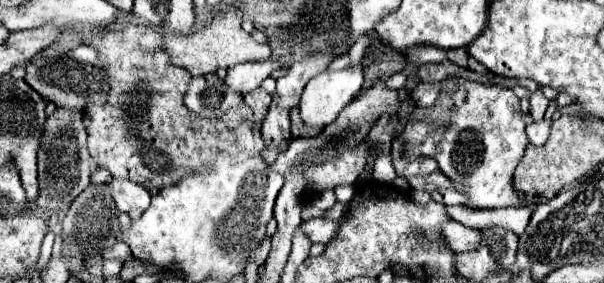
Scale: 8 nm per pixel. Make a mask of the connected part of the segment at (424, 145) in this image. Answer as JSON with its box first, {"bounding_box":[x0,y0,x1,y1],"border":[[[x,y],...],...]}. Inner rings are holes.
{"bounding_box":[400,79,534,209],"border":[[[456,79],[460,85],[454,93],[448,93],[456,103],[456,117],[444,129],[432,129],[428,123],[420,121],[406,121],[400,139],[406,147],[406,157],[432,157],[438,161],[440,171],[458,185],[458,191],[468,199],[464,207],[468,209],[498,209],[498,207],[518,207],[518,205],[532,205],[534,197],[526,193],[518,193],[512,187],[512,175],[516,169],[516,161],[520,161],[528,139],[524,133],[524,113],[520,109],[518,97],[510,89],[502,89],[498,85],[484,85],[466,79]]]}

